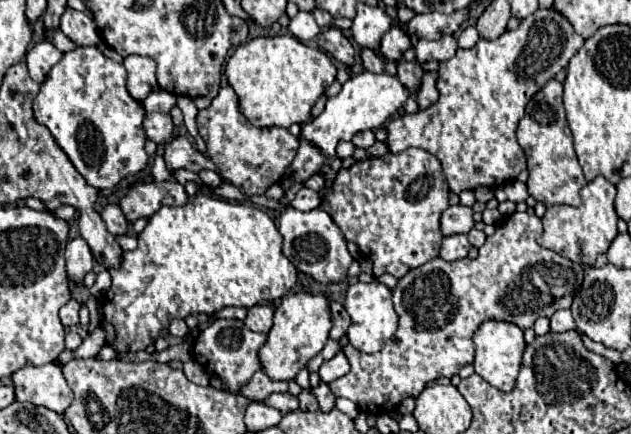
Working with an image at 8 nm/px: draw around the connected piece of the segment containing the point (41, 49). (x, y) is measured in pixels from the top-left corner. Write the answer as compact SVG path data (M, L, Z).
M40 41L36 43L28 55L26 55L26 65L28 65L28 73L36 83L42 83L46 79L46 75L50 73L50 69L62 59L62 53L48 41Z

